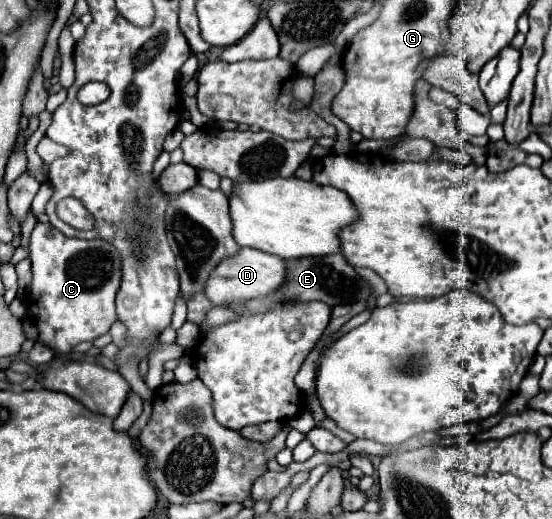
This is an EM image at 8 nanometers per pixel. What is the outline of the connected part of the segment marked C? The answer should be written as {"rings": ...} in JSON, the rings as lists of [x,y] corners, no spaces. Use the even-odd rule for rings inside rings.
{"rings":[[[38,222],[30,236],[30,260],[32,260],[32,288],[30,288],[28,312],[32,316],[32,322],[38,326],[44,344],[48,344],[59,355],[68,355],[76,344],[92,342],[104,332],[108,334],[110,326],[118,320],[114,300],[122,282],[122,256],[112,244],[98,238],[96,240],[68,238],[52,224]]]}

